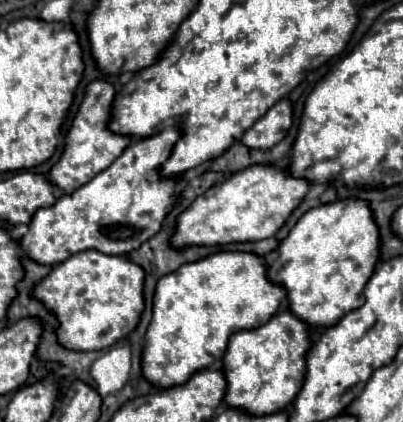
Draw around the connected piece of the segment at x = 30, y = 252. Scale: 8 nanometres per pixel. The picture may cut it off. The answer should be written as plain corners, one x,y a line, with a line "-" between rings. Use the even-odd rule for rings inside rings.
167,128
145,140
135,140
123,154
91,182
73,194
57,198
55,206
37,210
31,216
27,234
19,240
19,248
37,264
53,266
67,260
75,252
97,250
103,254
123,256
137,250
153,234
159,232
163,218
179,202
175,190
177,178
161,178
157,168
169,158
179,132

